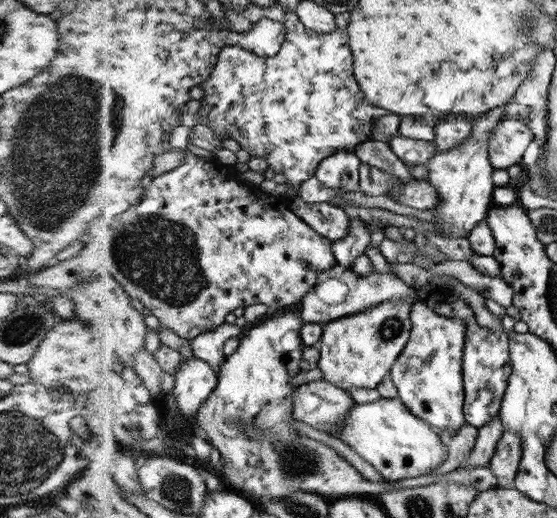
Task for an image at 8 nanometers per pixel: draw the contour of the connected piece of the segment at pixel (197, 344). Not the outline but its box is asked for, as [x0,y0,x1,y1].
[191,323,243,372]

